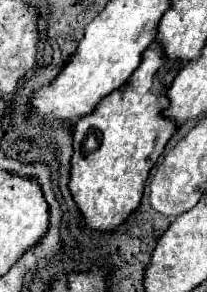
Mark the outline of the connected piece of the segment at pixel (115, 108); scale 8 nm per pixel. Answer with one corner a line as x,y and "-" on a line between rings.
151,43
151,47
147,47
147,51
143,53
141,65
133,71
127,83
119,91
113,91
111,95
103,97
99,107
95,107
91,115
85,115
83,119
75,123
75,129
73,129
75,153
71,159
69,189
83,213
87,227
101,229
101,231
115,229
139,207
147,175
177,129
177,123
171,121
171,117
163,115
167,105
161,103
161,97
165,99
165,93
171,87
175,75
177,75
175,67
167,67
167,59
163,59
163,47
159,47
159,43

